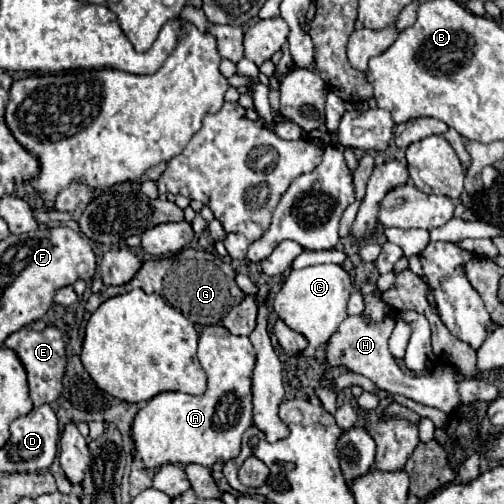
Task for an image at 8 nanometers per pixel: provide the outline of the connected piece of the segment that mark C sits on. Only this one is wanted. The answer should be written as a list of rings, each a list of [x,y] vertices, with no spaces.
[[[318,264],[302,270],[290,270],[280,292],[274,298],[274,310],[278,312],[280,320],[288,324],[288,328],[306,336],[308,348],[302,352],[304,358],[312,360],[316,354],[316,348],[320,348],[344,322],[344,318],[348,316],[346,304],[348,304],[350,292],[352,292],[352,278],[338,264]]]

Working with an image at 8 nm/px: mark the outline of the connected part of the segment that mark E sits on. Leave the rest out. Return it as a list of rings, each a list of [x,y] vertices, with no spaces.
[[[24,326],[22,330],[10,334],[8,340],[4,342],[4,346],[12,348],[24,364],[24,368],[28,372],[30,398],[32,398],[34,406],[38,408],[40,404],[52,404],[60,396],[62,378],[64,378],[64,372],[66,372],[66,354],[64,354],[62,332],[56,326],[46,326],[40,332],[30,330],[30,326]]]

